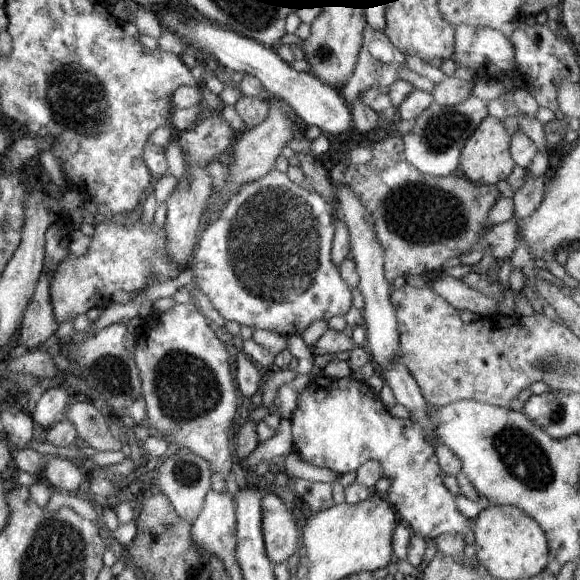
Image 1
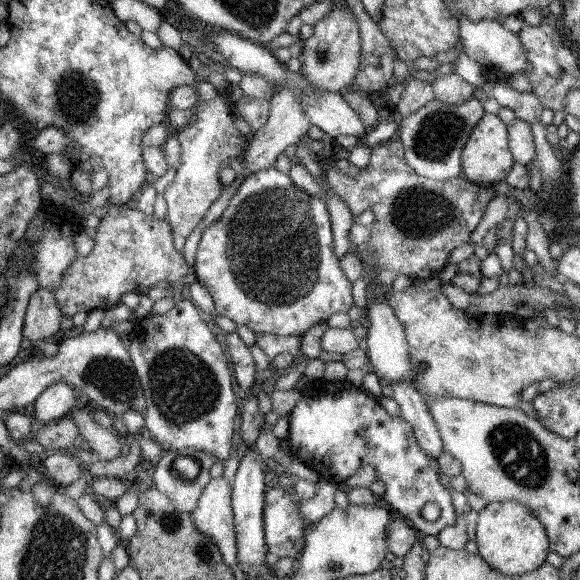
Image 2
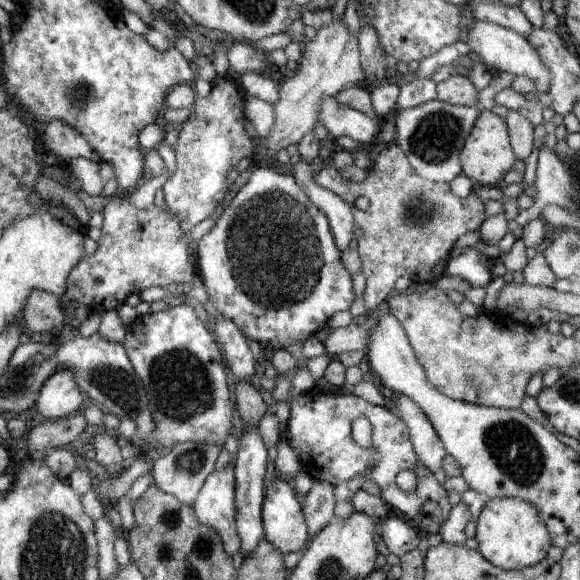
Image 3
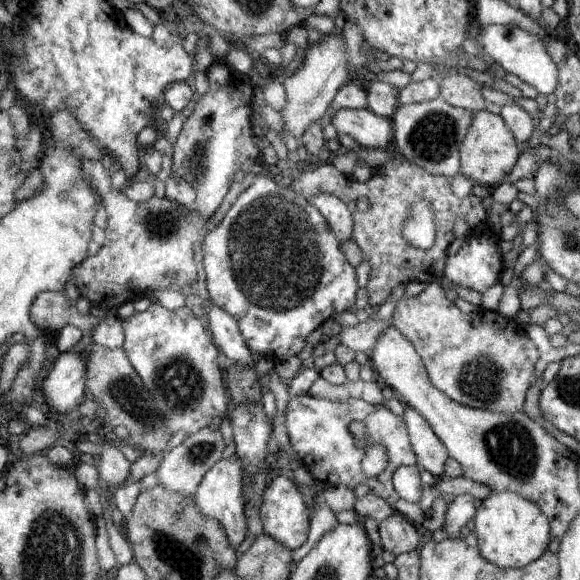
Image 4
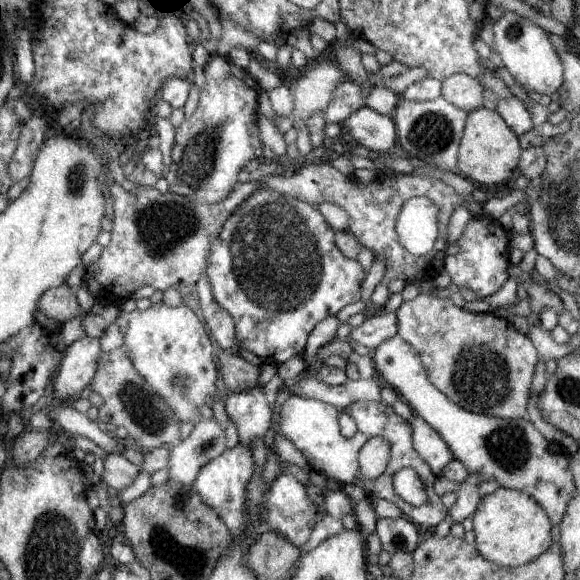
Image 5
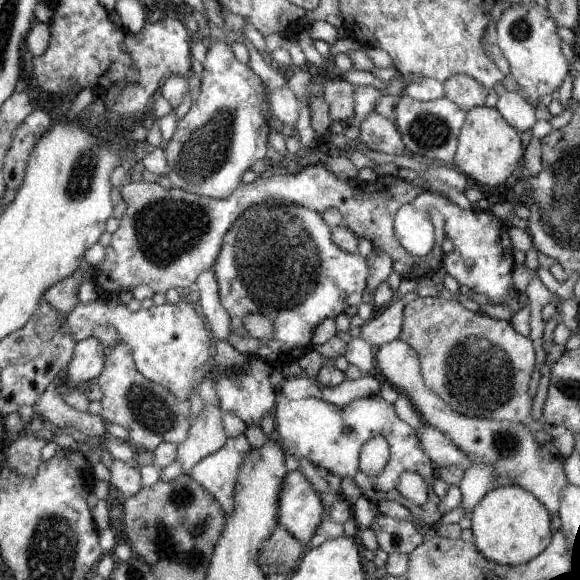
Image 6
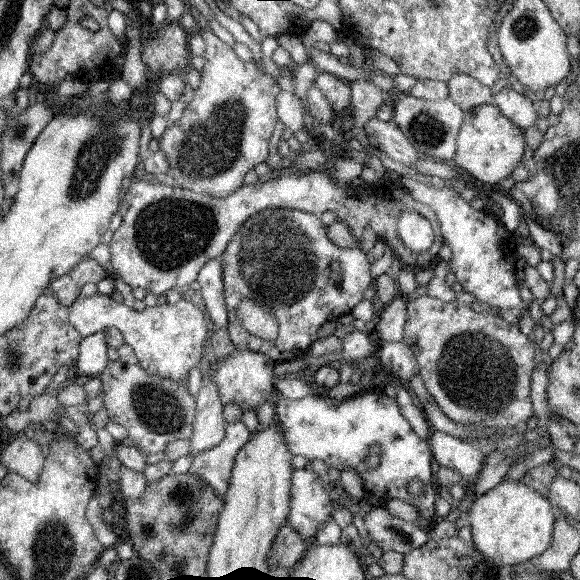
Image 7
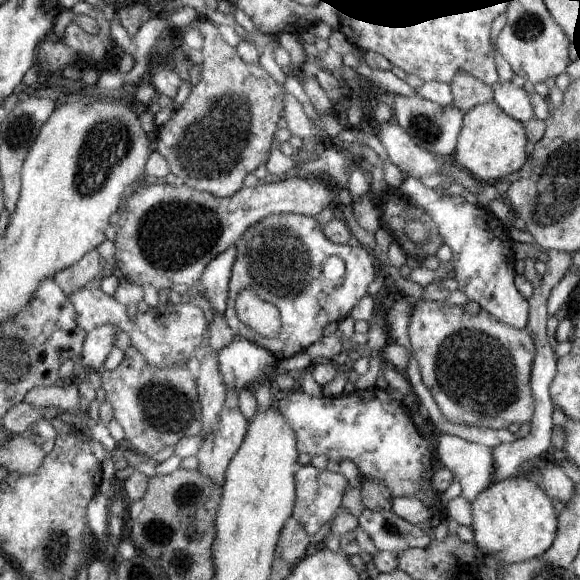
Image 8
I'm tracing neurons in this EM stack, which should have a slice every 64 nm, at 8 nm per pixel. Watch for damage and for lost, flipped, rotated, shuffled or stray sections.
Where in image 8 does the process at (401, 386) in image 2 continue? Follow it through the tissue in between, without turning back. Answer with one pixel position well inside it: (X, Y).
(473, 463)

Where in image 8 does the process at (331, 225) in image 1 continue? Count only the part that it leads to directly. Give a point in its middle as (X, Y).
(282, 260)

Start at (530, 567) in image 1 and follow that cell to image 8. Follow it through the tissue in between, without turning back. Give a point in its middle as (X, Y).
(514, 521)

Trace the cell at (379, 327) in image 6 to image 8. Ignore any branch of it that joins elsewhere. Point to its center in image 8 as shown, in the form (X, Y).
(398, 320)

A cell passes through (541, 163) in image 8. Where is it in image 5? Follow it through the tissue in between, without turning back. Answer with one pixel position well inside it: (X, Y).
(560, 206)

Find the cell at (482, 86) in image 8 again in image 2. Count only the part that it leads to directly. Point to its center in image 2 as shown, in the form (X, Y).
(452, 90)

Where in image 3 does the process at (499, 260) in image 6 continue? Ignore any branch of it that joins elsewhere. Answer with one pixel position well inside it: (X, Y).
(471, 265)

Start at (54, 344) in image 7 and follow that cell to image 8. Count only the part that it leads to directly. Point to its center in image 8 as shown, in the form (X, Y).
(26, 354)

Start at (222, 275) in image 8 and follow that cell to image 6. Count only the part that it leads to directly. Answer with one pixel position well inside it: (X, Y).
(213, 309)

